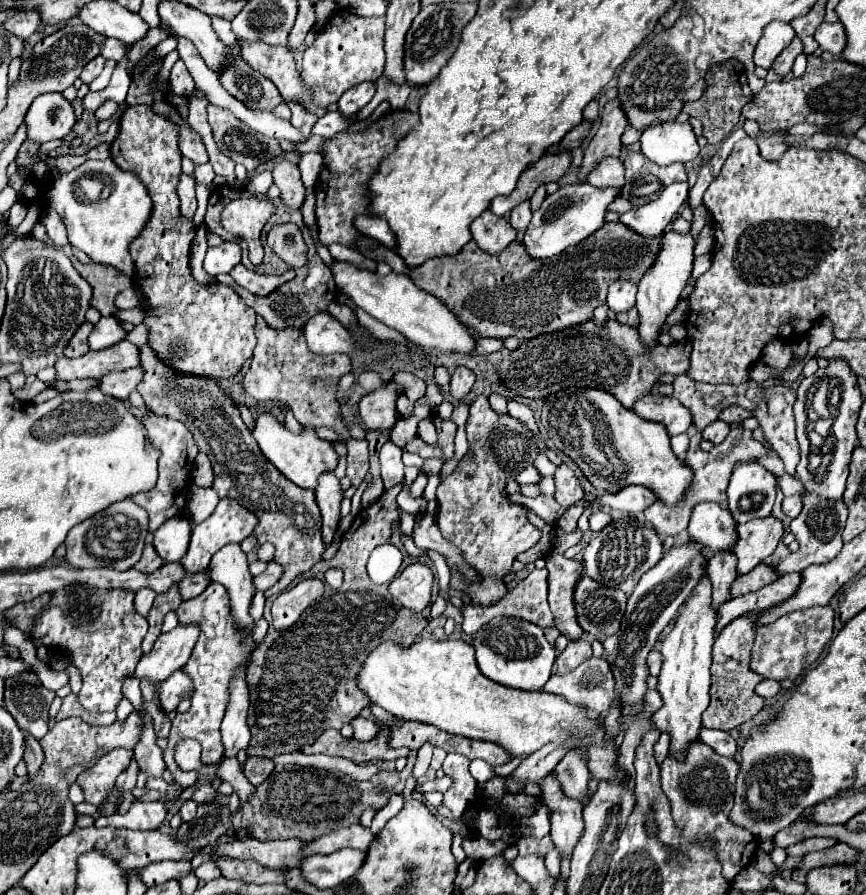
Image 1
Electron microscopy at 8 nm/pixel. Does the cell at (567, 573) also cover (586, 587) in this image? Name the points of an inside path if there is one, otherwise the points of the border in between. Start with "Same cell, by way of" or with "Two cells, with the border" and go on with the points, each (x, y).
Two cells, with the border (583, 571), (573, 593), (573, 603), (577, 621), (583, 628), (585, 635)

